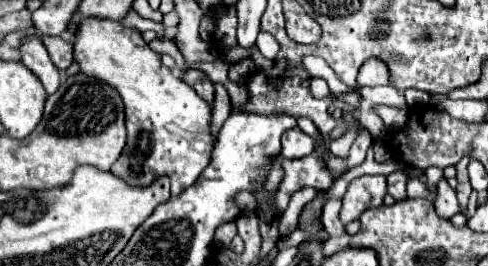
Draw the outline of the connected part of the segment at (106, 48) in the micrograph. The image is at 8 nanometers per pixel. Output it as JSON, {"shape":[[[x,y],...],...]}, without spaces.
{"shape":[[[85,17],[79,21],[79,27],[73,35],[73,57],[85,75],[93,75],[99,81],[109,83],[123,99],[125,105],[125,125],[127,125],[127,145],[115,165],[111,167],[111,173],[125,183],[147,187],[155,183],[155,179],[161,179],[163,175],[171,181],[171,197],[181,195],[189,185],[195,183],[195,179],[201,175],[201,171],[209,165],[211,149],[213,149],[213,135],[209,133],[209,121],[211,121],[211,109],[209,105],[195,93],[193,87],[189,87],[185,81],[175,75],[159,61],[159,55],[143,41],[141,33],[137,29],[125,27],[121,21],[113,19],[95,19]]]}

